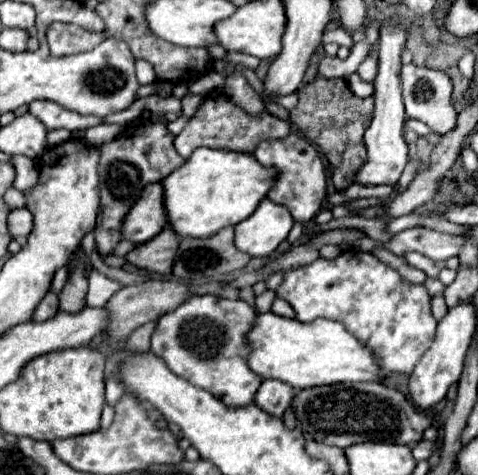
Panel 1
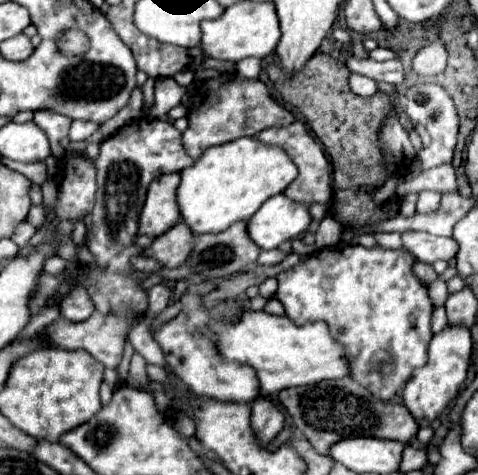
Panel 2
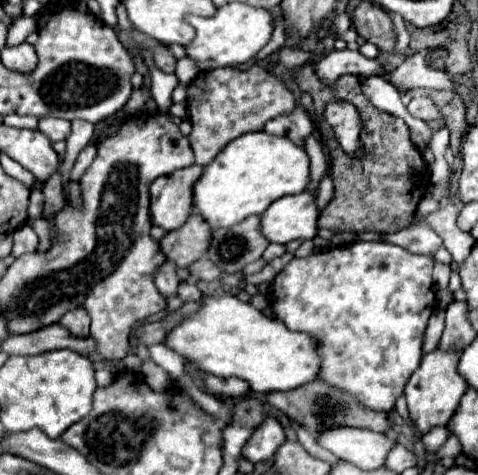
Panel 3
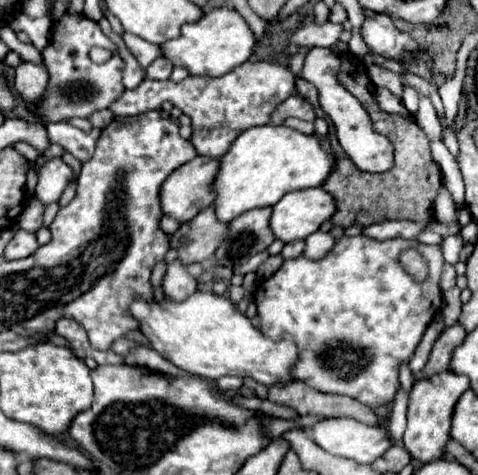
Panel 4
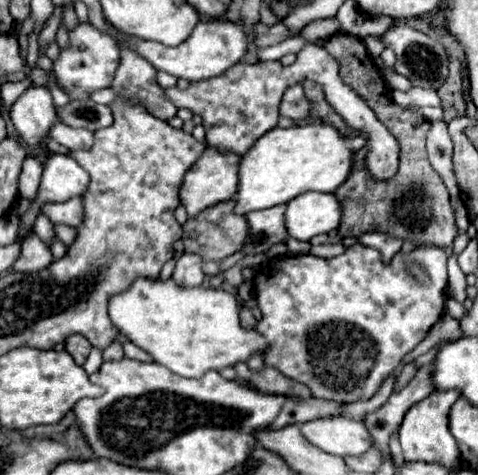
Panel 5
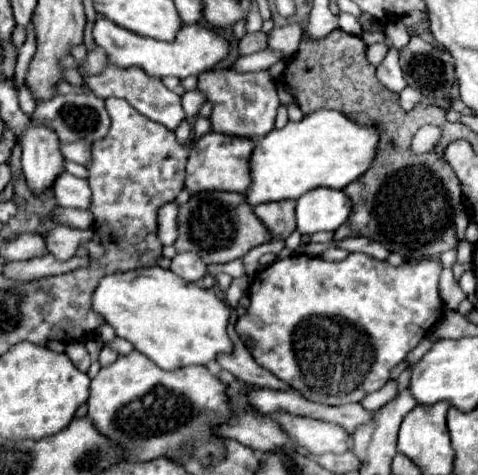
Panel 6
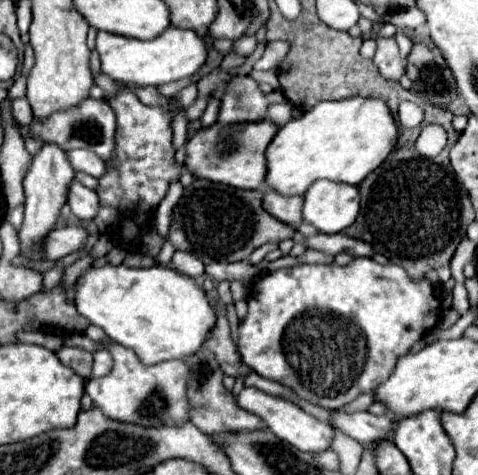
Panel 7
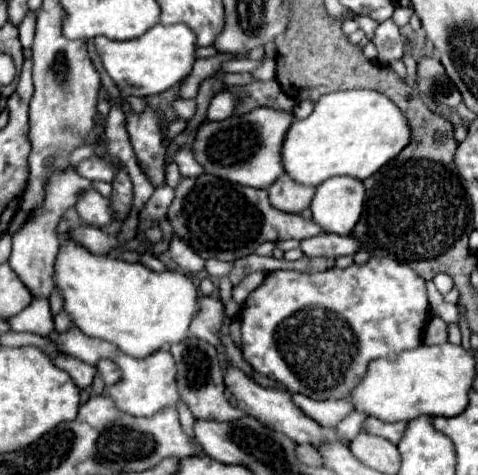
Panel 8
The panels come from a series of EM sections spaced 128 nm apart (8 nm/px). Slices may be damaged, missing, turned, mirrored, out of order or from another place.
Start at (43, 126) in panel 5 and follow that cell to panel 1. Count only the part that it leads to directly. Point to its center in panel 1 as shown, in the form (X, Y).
(14, 40)

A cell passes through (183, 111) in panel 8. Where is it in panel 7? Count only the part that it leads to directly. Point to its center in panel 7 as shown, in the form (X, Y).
(188, 96)

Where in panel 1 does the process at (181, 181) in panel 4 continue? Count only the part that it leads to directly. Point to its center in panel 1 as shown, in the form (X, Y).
(146, 220)

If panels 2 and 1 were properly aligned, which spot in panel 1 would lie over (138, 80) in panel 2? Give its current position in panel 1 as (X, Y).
(138, 80)

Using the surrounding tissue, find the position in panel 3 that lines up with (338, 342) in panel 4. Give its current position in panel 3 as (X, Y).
(341, 342)

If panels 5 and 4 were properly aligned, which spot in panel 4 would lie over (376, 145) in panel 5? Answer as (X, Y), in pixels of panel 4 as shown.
(375, 141)

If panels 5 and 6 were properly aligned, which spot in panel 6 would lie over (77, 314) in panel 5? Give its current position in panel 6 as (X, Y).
(77, 309)

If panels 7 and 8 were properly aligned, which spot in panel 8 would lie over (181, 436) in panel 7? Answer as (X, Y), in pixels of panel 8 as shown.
(181, 436)

